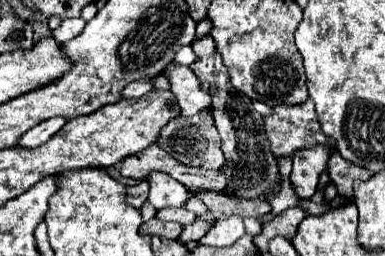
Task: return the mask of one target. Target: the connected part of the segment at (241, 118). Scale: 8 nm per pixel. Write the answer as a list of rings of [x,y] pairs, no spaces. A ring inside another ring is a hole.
[[[210,35],[194,39],[192,49],[196,53],[196,61],[190,65],[192,71],[200,79],[200,83],[206,81],[210,85],[208,93],[212,95],[214,103],[214,123],[222,137],[222,151],[226,159],[222,169],[232,169],[232,187],[228,187],[224,193],[240,199],[258,199],[266,189],[282,181],[276,157],[270,149],[264,131],[264,117],[252,107],[250,97],[246,97],[244,93],[236,93],[236,89],[232,89],[228,69],[222,63],[222,55],[218,53],[216,43]]]

